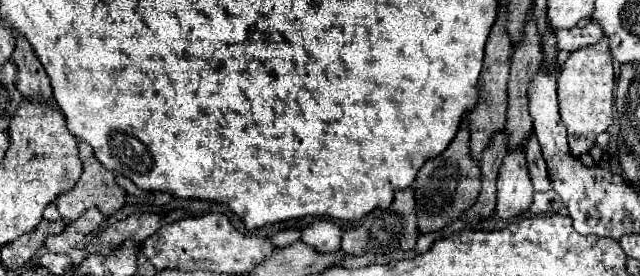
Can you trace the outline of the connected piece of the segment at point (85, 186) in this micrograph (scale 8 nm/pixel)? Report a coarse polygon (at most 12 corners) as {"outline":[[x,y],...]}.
{"outline":[[77,142],[83,174],[57,198],[65,222],[85,210],[105,216],[125,204],[127,192],[115,172],[95,160],[87,142]]}

